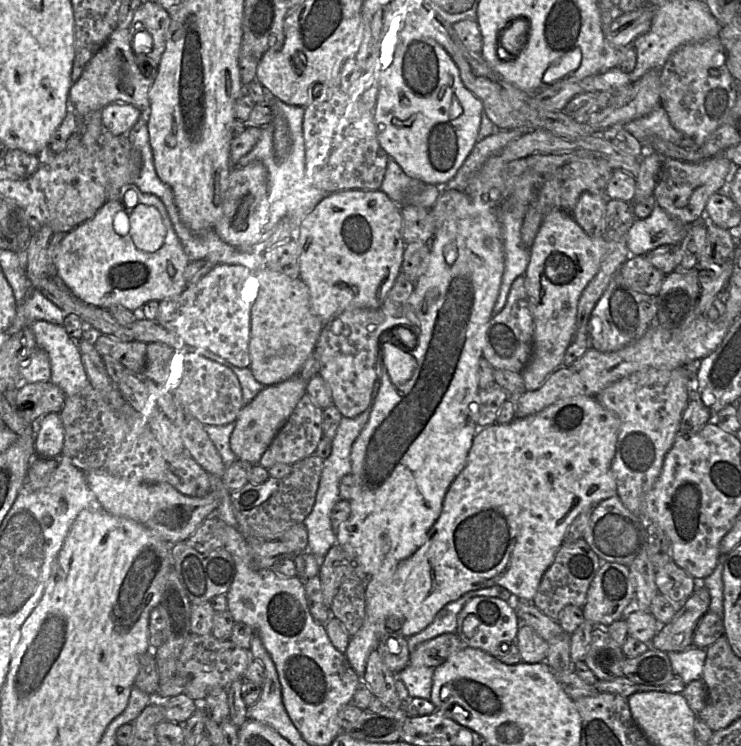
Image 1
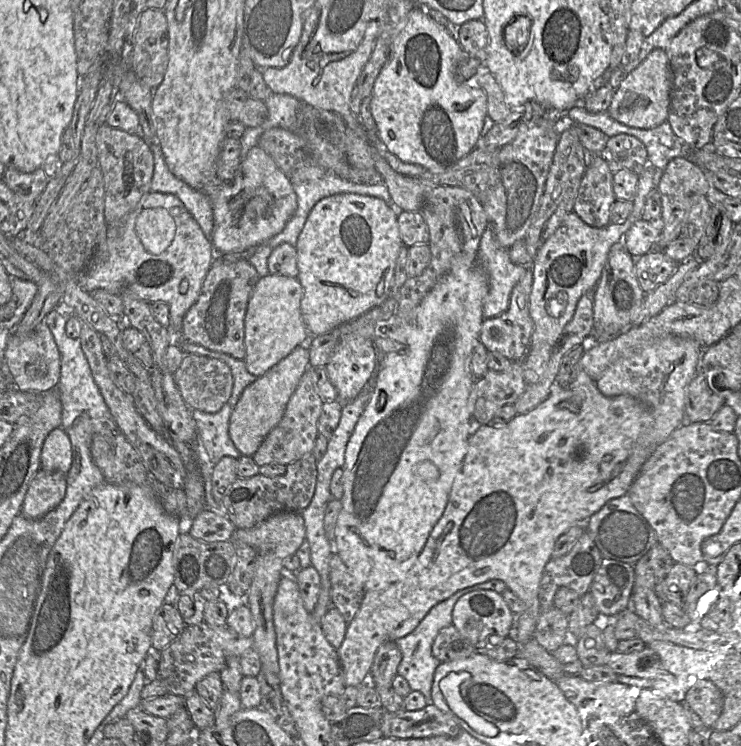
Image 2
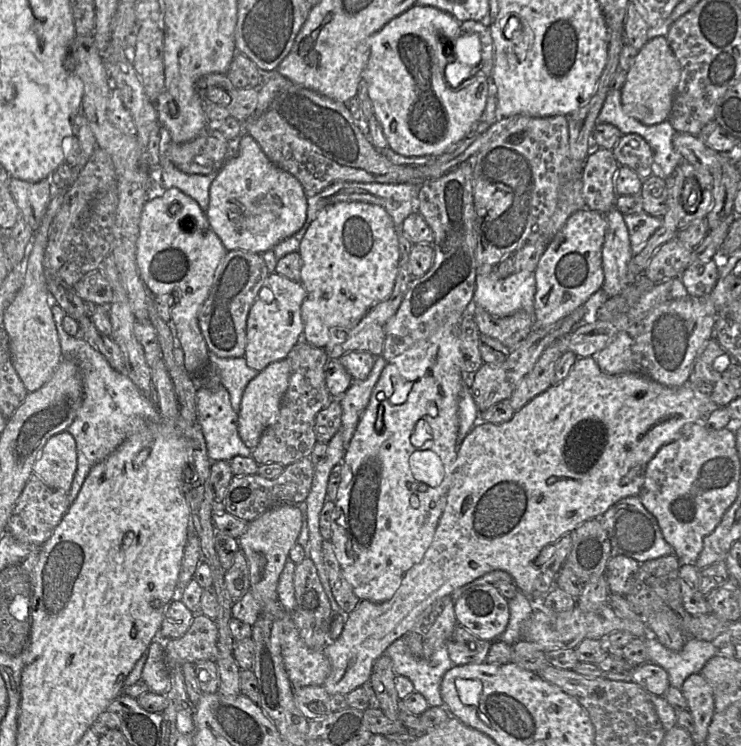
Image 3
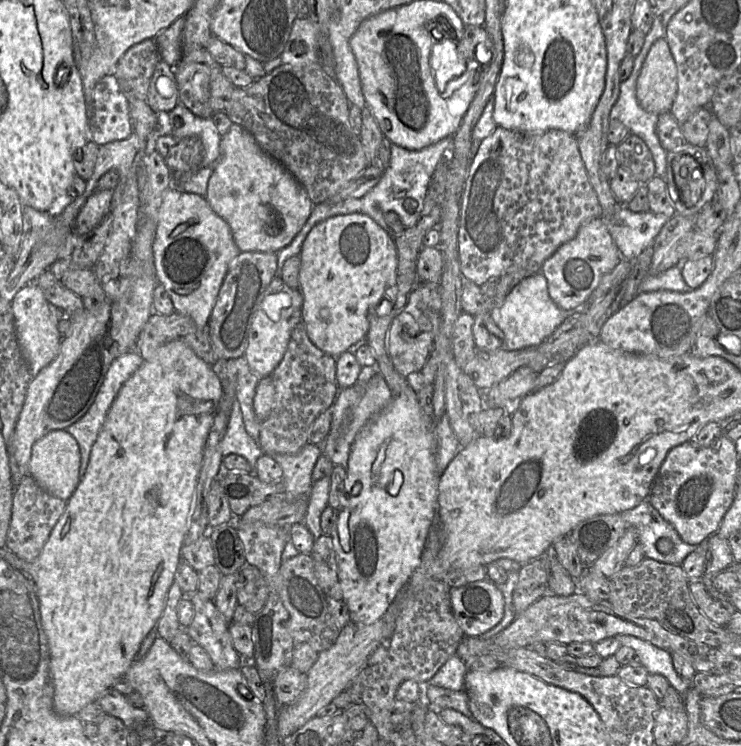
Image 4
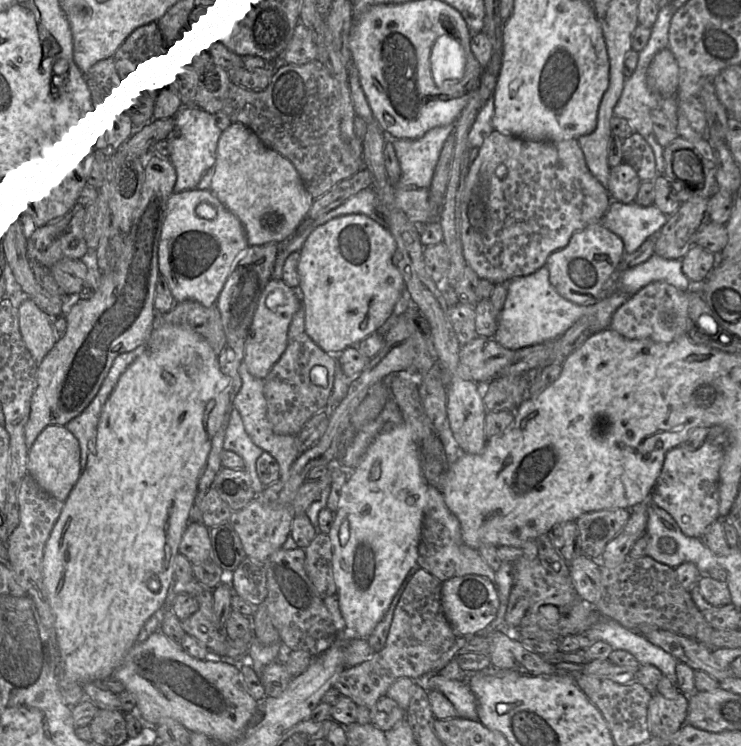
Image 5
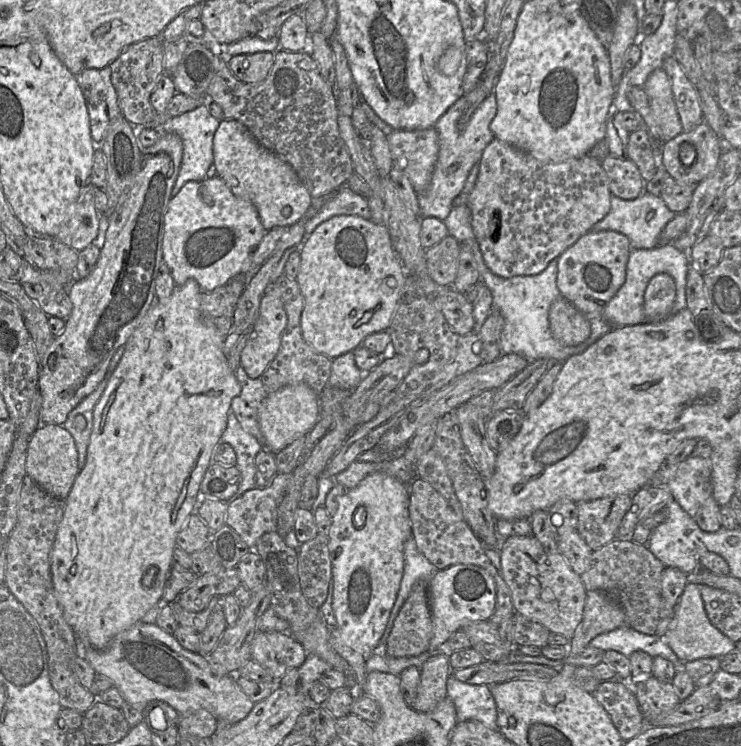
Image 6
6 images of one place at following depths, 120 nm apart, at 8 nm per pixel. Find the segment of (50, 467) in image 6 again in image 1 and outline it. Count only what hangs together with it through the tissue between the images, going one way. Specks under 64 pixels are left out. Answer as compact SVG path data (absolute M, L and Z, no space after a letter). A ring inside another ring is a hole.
M49 414L37 424L36 456L57 459L62 455L65 428L59 414Z

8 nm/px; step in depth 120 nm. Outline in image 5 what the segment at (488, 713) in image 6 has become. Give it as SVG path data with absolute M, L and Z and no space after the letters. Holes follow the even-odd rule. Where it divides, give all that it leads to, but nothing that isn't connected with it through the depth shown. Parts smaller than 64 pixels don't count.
M436 674L415 682L423 682L428 691L438 690L443 693L456 709L458 718L478 720L476 697L467 680L451 680Z

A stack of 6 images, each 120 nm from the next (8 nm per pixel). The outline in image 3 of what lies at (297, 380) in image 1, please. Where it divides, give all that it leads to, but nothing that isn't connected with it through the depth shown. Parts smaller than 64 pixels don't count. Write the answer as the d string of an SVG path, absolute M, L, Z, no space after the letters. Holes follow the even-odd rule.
M285 358L267 365L247 384L238 412L238 433L250 449L253 450L257 446L263 431L277 420L283 396L289 385L289 378L290 363Z

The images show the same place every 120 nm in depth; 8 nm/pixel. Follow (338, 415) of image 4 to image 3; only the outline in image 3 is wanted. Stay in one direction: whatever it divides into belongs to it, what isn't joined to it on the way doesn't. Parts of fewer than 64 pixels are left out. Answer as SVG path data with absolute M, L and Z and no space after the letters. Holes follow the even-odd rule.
M382 355L375 356L374 365L369 375L364 380L353 381L347 391L339 398L342 407L340 430L345 451L369 402L372 389L386 363L387 361Z

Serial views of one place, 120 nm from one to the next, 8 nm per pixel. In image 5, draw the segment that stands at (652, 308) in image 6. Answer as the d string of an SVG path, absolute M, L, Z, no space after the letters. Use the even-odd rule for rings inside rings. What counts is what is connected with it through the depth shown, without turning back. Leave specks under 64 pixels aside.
M655 281L623 304L612 316L609 328L627 339L651 339L656 342L671 342L690 330L690 292L664 282Z

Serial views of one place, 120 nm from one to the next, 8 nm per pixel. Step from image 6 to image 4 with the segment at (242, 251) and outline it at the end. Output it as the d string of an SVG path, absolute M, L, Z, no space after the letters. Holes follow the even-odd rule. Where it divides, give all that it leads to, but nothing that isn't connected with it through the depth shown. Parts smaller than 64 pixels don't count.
M171 186L165 192L158 210L158 222L152 249L157 281L165 287L175 311L191 317L197 328L203 330L208 324L225 275L231 263L240 253L230 226L212 210L205 196L188 193ZM191 219L196 219L196 223L190 225L182 233L173 236L173 231L179 224L188 223Z

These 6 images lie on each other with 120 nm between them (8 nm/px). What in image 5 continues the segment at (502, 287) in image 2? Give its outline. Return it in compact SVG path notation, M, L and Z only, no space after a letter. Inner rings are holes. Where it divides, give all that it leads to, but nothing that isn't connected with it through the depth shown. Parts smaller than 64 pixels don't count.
M543 266L531 275L516 277L508 282L507 297L494 338L509 350L555 341L572 327L579 311L580 305L557 293L549 281L547 266Z

